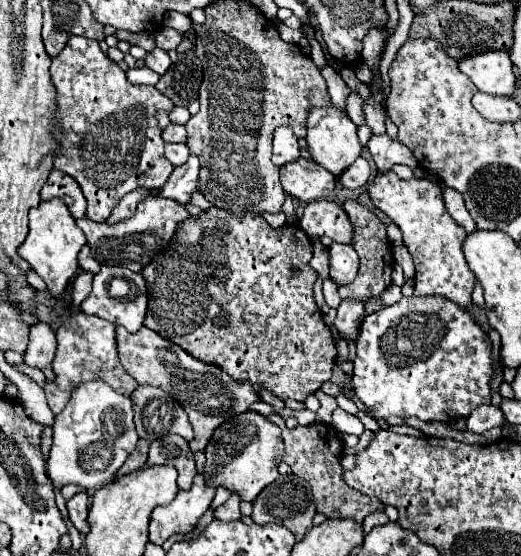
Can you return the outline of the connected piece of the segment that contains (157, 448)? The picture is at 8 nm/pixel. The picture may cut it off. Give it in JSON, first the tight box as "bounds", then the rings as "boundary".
{"bounds":[147,436,197,490],"boundary":[[[163,436],[153,440],[149,448],[147,466],[159,466],[159,464],[175,466],[179,470],[179,480],[177,480],[179,488],[181,490],[191,488],[197,468],[187,440],[183,440],[181,436]]]}

